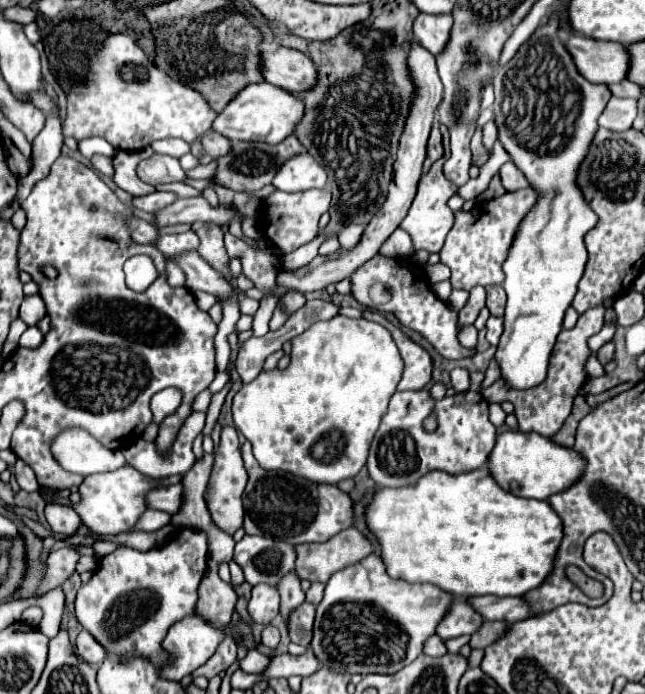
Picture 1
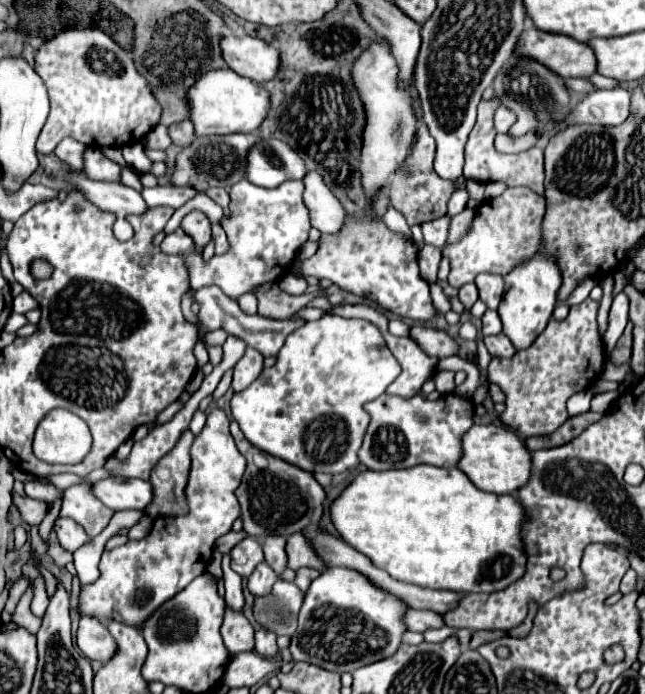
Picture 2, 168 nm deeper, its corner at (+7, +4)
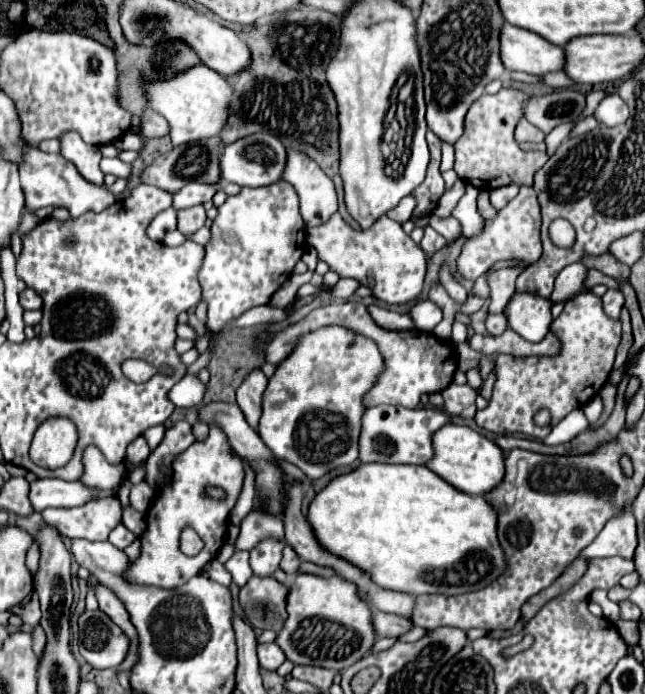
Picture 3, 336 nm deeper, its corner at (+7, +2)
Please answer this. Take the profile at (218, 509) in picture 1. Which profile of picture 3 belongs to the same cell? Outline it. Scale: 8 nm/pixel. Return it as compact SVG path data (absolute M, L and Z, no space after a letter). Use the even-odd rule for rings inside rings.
M211 425L207 439L195 441L173 463L173 481L169 487L161 491L161 495L157 495L157 499L147 511L149 525L141 537L141 553L135 561L129 563L125 571L125 581L129 581L131 585L155 585L163 589L175 589L187 583L197 573L201 573L203 567L211 559L215 559L217 551L225 543L229 513L241 495L243 479L245 479L243 461L233 455L227 435L221 433L221 427ZM205 485L217 485L227 489L227 499L225 501L207 499L203 495ZM185 525L193 525L193 529L205 543L203 551L195 557L187 557L179 549L179 535Z

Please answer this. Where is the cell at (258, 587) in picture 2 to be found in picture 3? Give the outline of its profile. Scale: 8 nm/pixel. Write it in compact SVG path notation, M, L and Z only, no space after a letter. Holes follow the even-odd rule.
M273 539L261 541L261 545L257 545L251 551L253 575L257 575L257 577L273 577L273 573L279 569L283 545L285 545L285 541L273 541Z

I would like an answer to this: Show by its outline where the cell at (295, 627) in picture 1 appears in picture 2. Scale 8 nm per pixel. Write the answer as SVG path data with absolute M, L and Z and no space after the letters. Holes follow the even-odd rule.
M277 581L273 591L265 597L255 597L255 621L275 635L293 635L297 629L297 615L303 603L303 591L295 583Z

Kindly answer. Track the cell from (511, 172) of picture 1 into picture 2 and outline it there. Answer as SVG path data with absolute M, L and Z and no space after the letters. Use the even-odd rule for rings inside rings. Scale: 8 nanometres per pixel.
M497 97L489 99L489 101L481 101L479 103L479 111L477 111L477 123L469 135L469 141L465 145L465 165L463 165L463 177L467 179L475 179L479 183L489 183L489 181L503 181L509 187L529 187L535 193L543 195L544 187L544 151L540 147L533 147L527 153L517 153L517 155L505 155L499 153L495 149L495 127L493 127L493 115L495 109L501 105L501 101Z

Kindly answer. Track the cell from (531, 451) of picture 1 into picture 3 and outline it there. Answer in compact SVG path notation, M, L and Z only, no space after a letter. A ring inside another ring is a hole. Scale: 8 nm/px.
M445 425L445 429L439 429L437 437L433 437L435 443L435 457L429 461L429 469L437 471L441 479L451 483L463 493L469 495L487 495L491 489L495 489L503 477L505 477L505 453L497 447L491 439L477 433L471 427L465 425Z

